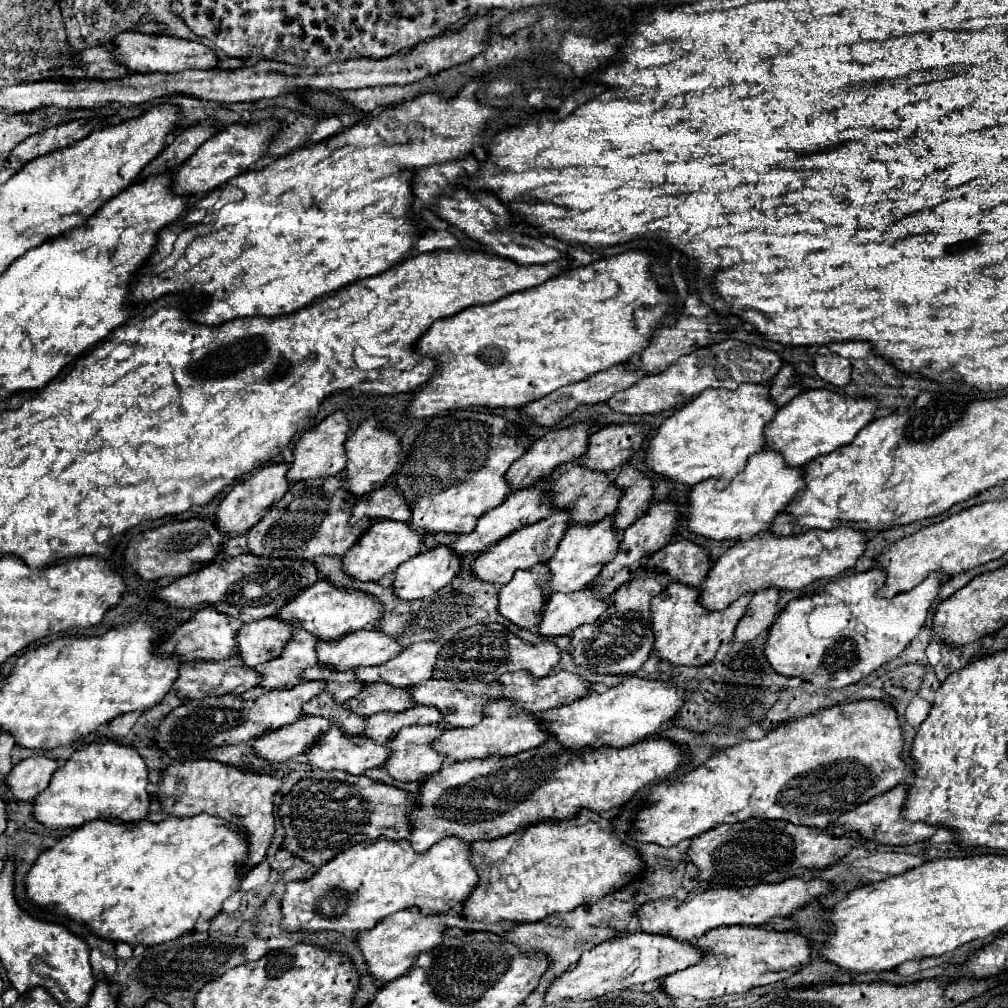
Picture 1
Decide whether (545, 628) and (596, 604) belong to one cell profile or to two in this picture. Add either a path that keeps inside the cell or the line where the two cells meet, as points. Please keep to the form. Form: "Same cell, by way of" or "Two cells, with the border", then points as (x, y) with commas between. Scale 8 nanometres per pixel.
Same cell, by way of (555, 617), (570, 612), (594, 611)

